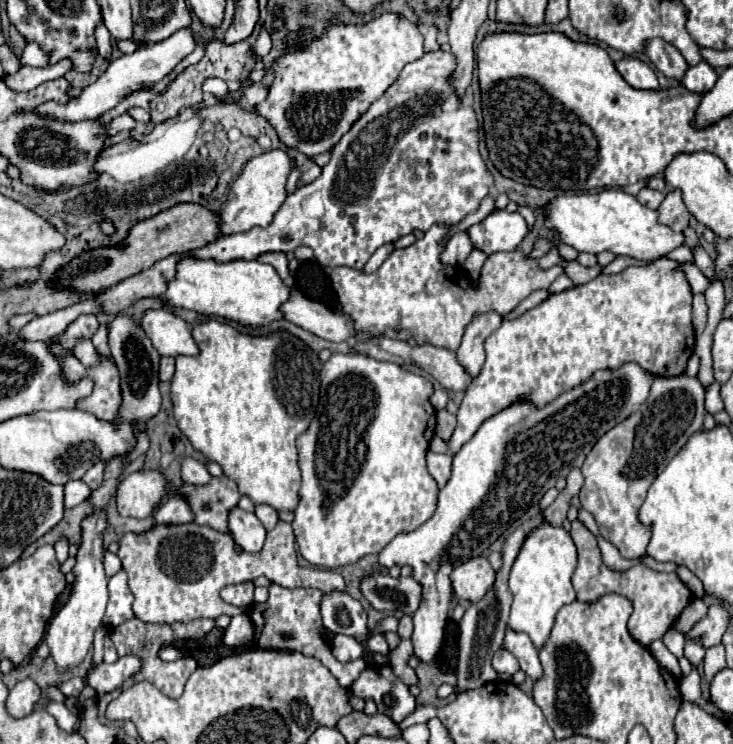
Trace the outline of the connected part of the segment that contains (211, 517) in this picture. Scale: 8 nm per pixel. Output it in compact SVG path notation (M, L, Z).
M226 476L212 478L212 484L206 484L204 488L182 484L178 492L188 496L192 510L196 512L196 524L206 524L218 532L228 532L226 516L240 500L240 492L234 480Z

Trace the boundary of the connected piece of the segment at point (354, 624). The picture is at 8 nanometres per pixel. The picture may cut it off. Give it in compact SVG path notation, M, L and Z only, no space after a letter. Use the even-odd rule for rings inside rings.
M332 590L322 596L320 602L322 620L324 626L330 632L354 636L360 642L366 642L368 638L368 626L366 626L366 612L358 600L354 600L344 590Z

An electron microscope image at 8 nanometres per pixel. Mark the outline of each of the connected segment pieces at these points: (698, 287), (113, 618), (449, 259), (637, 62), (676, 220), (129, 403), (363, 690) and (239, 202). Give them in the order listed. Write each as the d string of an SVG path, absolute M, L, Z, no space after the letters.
M680 262L678 270L682 270L686 274L692 294L704 294L712 284L712 280L708 280L708 276L704 276L704 272L694 262Z
M120 570L118 574L114 574L108 580L108 592L110 592L110 600L108 600L108 608L106 608L106 614L104 614L104 626L116 628L122 622L134 618L134 612L132 612L134 596L128 588L124 570Z
M466 230L456 232L450 242L448 248L444 250L444 256L440 256L444 260L444 264L452 264L452 266L462 266L466 256L472 252L472 242L468 240Z
M626 56L626 58L616 62L616 68L622 74L622 78L634 88L644 88L644 90L658 88L658 80L656 80L652 68L646 62L642 62L640 58Z
M678 190L668 192L658 208L658 222L670 226L674 232L682 232L688 226L688 220L690 220L690 212L682 202L682 194Z
M128 316L114 318L114 322L110 324L108 340L110 340L112 356L120 370L120 388L122 388L122 408L116 420L124 420L124 422L138 420L146 424L146 420L160 410L160 390L158 390L160 354L154 350L144 330L138 324L134 324Z
M366 666L350 690L358 698L374 700L378 712L388 714L394 722L402 722L416 710L416 698L390 666Z
M276 148L268 150L260 156L254 156L248 160L244 166L244 172L234 180L230 200L222 210L220 210L220 230L222 234L236 234L236 232L246 232L254 226L268 226L274 218L274 214L280 210L280 206L286 200L286 182L292 172L292 160L286 150Z

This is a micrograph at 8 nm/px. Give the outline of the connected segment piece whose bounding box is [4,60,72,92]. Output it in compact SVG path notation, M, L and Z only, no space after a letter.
M60 60L60 64L46 66L46 68L28 68L28 66L24 66L18 72L4 76L4 82L14 92L26 92L26 90L32 90L32 88L40 86L42 82L62 78L66 74L66 70L70 70L70 68L72 66L68 64L68 60Z

